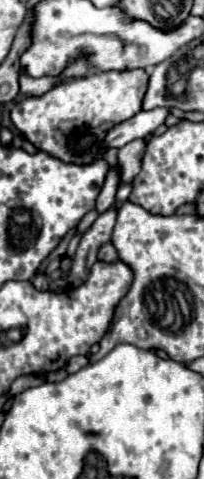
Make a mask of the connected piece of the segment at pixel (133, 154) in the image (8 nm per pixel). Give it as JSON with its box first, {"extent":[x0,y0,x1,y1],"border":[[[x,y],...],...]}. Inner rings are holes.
{"extent":[117,139,147,183],"border":[[[135,139],[117,151],[117,161],[123,171],[123,183],[133,181],[135,175],[141,171],[141,159],[145,155],[145,147],[147,147],[145,139]]]}

